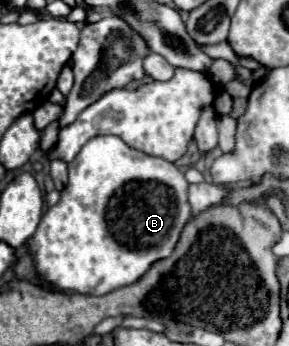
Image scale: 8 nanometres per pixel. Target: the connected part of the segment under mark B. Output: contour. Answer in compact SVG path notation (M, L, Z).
M96 136L82 146L68 164L68 170L70 178L68 186L62 190L60 202L46 210L36 232L26 242L34 270L42 282L48 282L62 292L72 290L104 296L138 282L148 272L148 266L172 254L180 230L190 220L188 182L172 162L134 150L118 136Z

